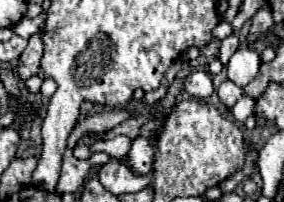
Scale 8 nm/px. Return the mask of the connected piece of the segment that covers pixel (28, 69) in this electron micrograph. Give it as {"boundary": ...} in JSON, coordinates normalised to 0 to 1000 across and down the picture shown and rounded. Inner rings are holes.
{"boundary":[[[120,168],[106,178],[92,248],[63,297],[63,366],[77,396],[99,396],[113,366],[134,366],[141,287],[148,287],[148,178]]]}

